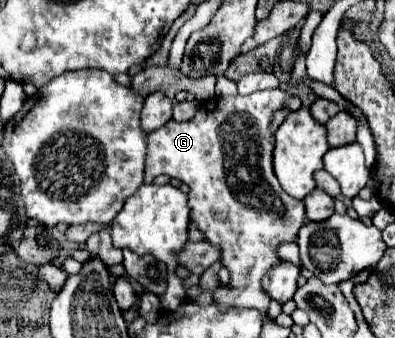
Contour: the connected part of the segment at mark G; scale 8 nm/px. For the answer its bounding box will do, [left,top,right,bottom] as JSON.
[145,88,305,312]

